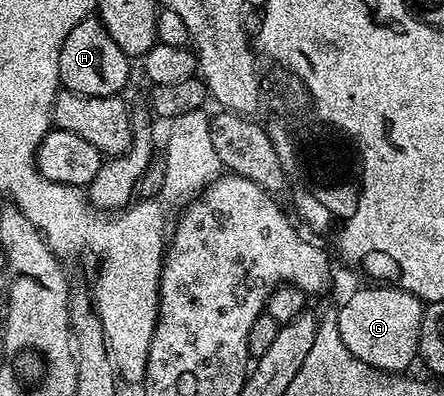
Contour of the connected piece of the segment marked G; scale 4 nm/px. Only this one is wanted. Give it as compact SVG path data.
M372 286L376 288L360 288L335 313L338 322L338 334L342 334L342 342L346 350L363 364L369 364L377 372L385 374L404 374L412 363L417 363L420 355L420 331L425 305L417 296L401 288L391 286Z

